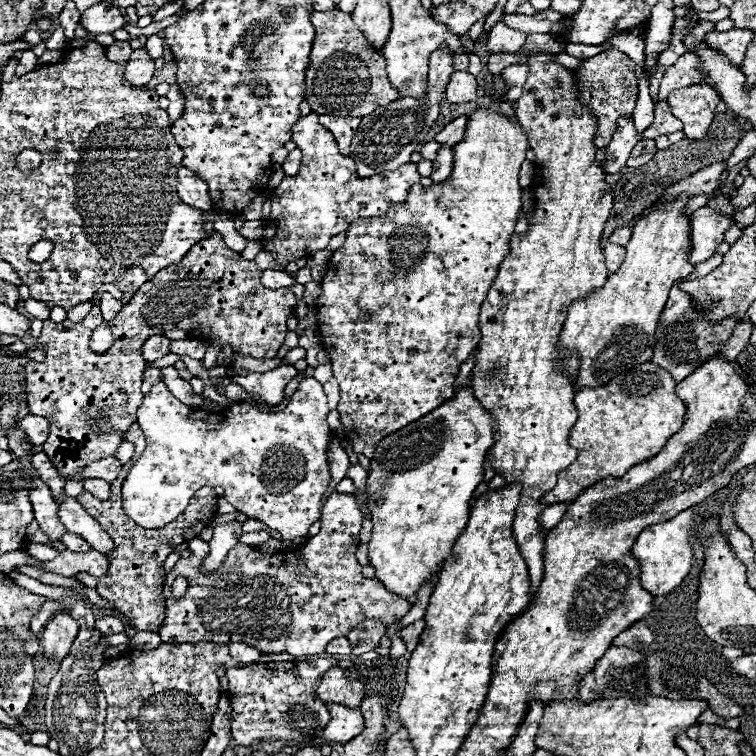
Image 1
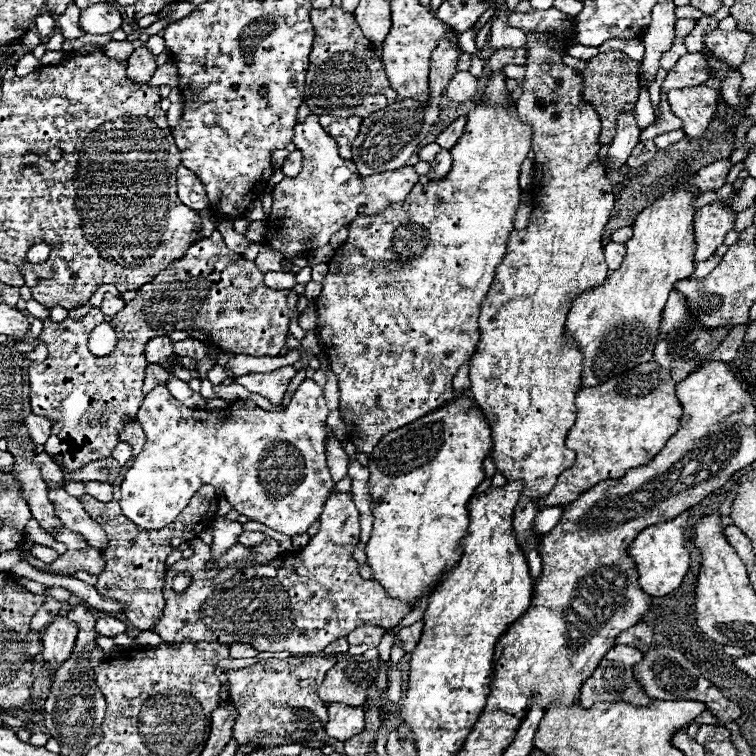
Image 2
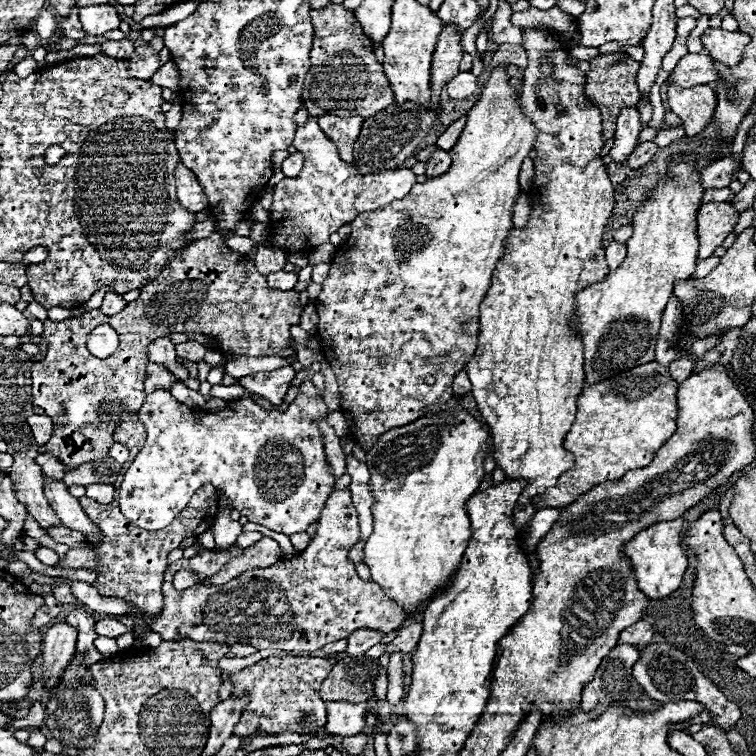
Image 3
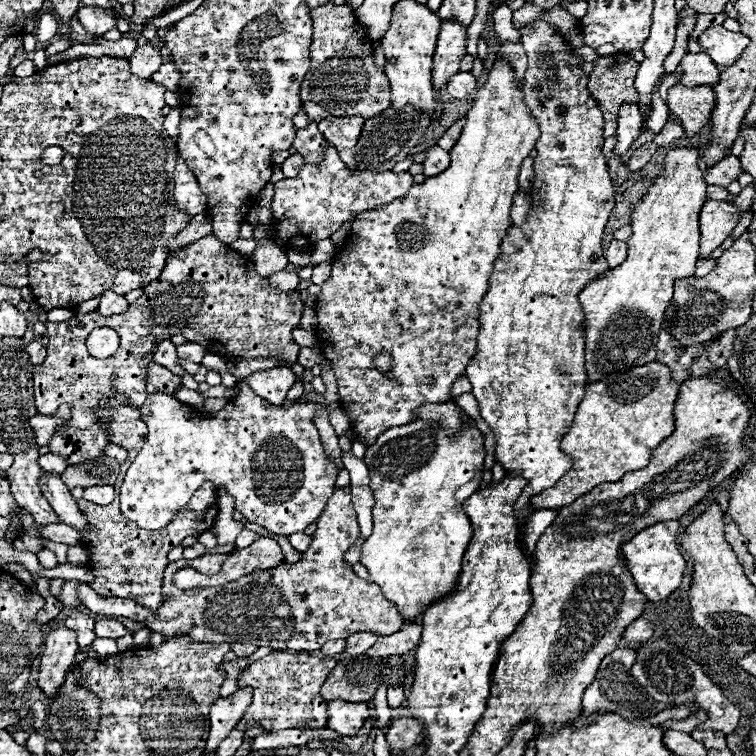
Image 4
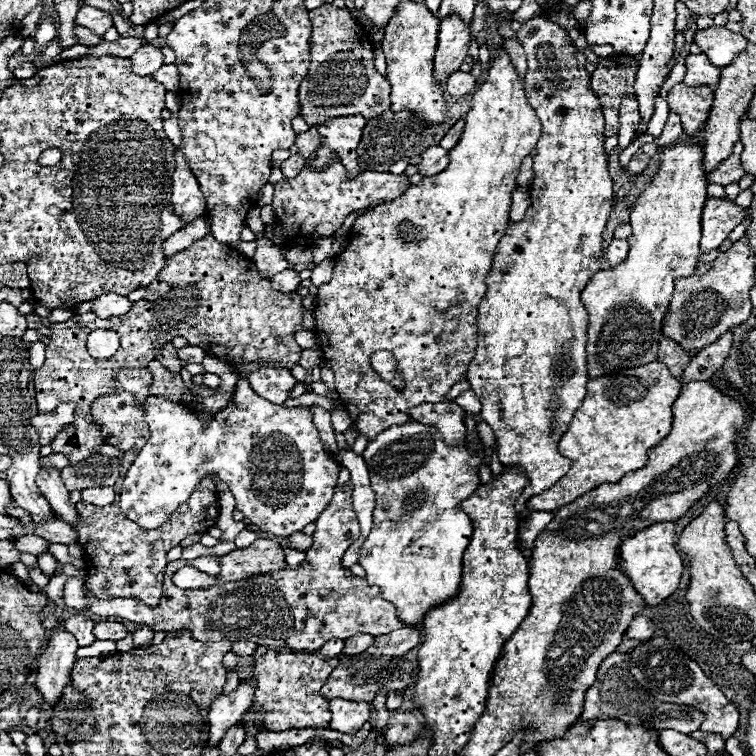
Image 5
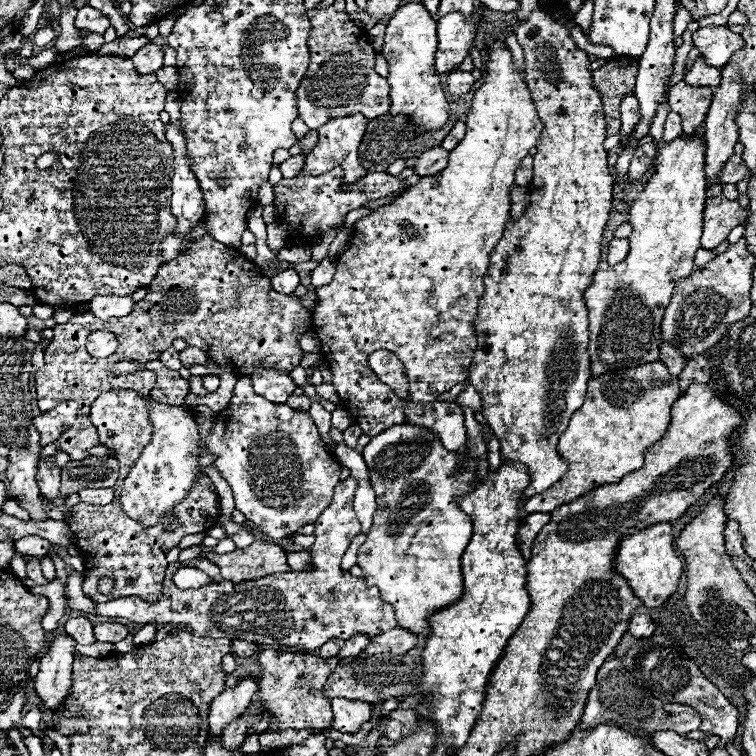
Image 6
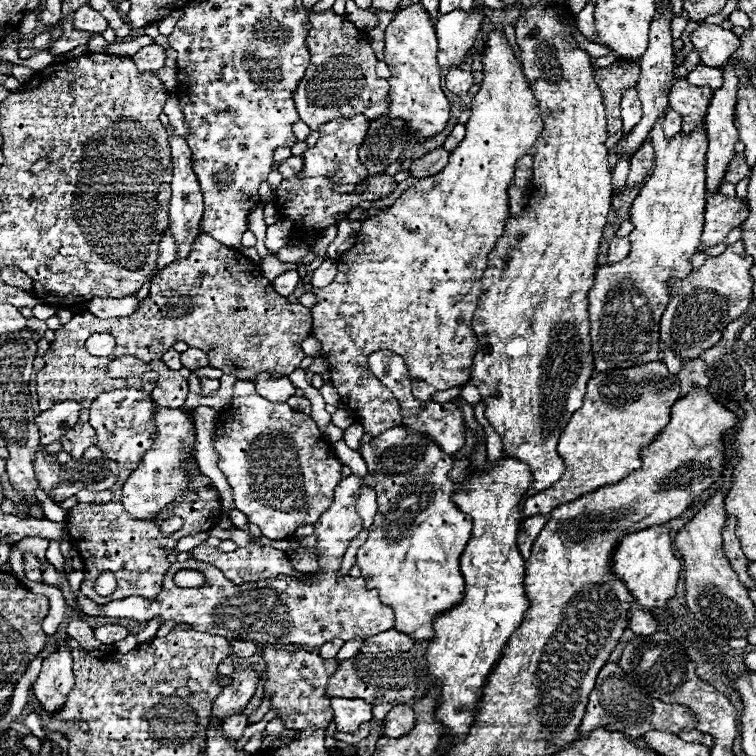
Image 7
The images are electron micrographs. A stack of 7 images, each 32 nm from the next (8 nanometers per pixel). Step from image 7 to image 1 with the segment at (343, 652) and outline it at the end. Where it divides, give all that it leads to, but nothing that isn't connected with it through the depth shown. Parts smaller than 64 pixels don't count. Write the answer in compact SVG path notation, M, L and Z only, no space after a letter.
M364 620L362 624L358 624L346 638L352 644L352 654L360 656L364 652L374 650L380 644L380 638L386 634L384 624L380 624L378 620Z

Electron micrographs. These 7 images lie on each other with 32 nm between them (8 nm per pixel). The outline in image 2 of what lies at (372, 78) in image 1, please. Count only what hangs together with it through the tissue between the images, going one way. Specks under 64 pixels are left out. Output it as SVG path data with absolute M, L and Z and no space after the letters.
M330 6L326 10L312 10L310 12L316 36L310 52L310 68L306 72L306 88L304 88L304 102L314 116L322 116L322 112L334 112L336 116L370 116L376 110L386 108L388 104L396 102L396 92L390 88L388 78L384 74L384 64L376 56L374 46L358 28L352 12L342 10L342 6Z

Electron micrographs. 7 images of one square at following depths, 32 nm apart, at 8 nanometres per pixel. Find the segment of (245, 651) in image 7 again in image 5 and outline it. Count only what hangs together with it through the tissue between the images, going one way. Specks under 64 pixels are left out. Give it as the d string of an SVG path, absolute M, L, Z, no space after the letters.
M232 642L232 652L238 656L252 656L256 652L256 644L252 642Z

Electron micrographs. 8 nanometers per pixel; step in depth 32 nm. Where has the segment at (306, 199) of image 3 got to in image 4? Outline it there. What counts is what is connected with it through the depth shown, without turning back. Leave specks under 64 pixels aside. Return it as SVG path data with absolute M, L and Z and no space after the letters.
M308 124L306 130L298 130L294 146L304 156L306 164L302 166L302 172L296 178L286 178L274 184L272 224L278 232L278 240L286 248L306 250L314 246L318 240L330 238L330 234L336 232L348 218L358 216L360 212L366 212L366 210L374 210L376 206L388 204L396 198L402 198L406 190L410 190L410 186L414 184L408 172L400 172L400 174L394 174L388 170L386 172L370 172L370 170L350 172L346 166L344 166L344 172L338 172L338 168L342 168L338 154L330 148L328 156L322 156L320 138L322 136L316 124Z

